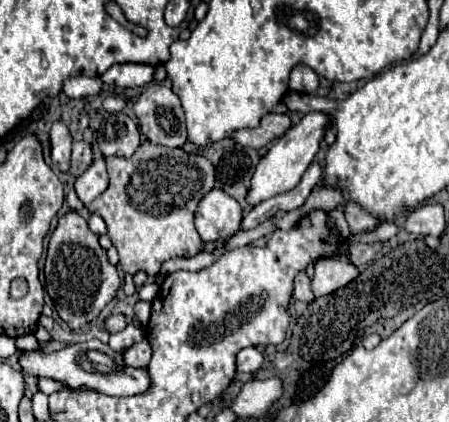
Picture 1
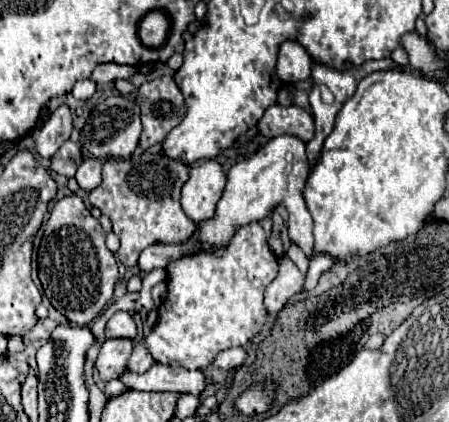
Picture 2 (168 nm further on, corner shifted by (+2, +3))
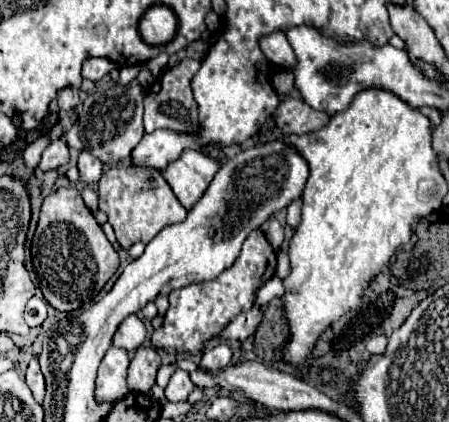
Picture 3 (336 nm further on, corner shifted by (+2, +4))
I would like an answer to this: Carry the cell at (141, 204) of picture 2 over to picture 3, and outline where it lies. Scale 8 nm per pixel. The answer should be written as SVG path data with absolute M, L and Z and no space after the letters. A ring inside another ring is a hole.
M113 165L103 173L97 187L99 209L109 215L109 223L113 225L117 235L117 243L123 249L129 249L137 241L149 243L163 227L179 223L187 217L187 211L183 209L159 169L139 165Z

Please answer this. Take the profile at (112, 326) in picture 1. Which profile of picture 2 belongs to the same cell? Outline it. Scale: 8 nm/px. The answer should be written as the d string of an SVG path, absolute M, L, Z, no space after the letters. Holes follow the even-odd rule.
M115 312L105 326L105 338L129 338L137 336L135 320L127 312Z

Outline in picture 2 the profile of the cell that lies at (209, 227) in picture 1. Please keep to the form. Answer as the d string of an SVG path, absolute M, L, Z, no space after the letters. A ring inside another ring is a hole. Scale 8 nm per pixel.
M215 160L195 164L189 168L189 178L181 188L183 212L193 220L211 218L213 210L225 190L225 172Z

